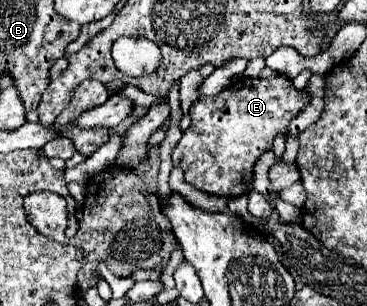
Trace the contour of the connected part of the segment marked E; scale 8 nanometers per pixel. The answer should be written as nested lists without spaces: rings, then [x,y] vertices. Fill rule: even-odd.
[[[275,76],[269,80],[243,78],[239,82],[233,82],[231,86],[221,90],[217,96],[201,98],[191,106],[191,126],[183,132],[183,138],[177,142],[171,154],[173,164],[185,172],[185,182],[197,190],[217,194],[217,196],[227,196],[227,198],[247,194],[251,190],[253,166],[257,158],[273,146],[273,138],[277,134],[287,132],[291,118],[299,114],[305,102],[307,102],[307,94],[295,90],[291,78],[287,76]]]

